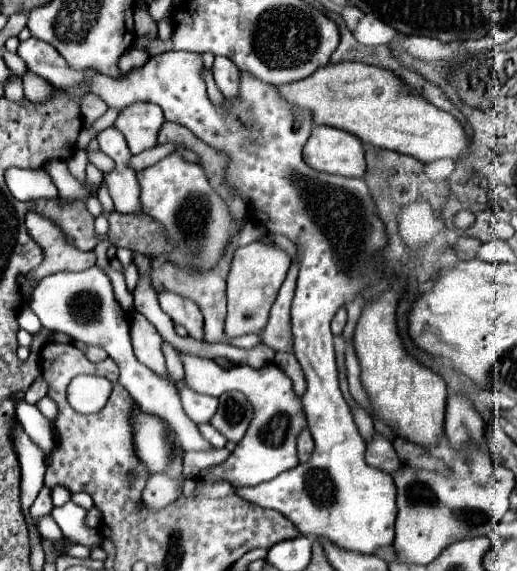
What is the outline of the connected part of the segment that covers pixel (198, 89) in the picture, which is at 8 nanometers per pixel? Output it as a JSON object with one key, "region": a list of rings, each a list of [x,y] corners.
{"region":[[[29,38],[21,42],[17,48],[17,54],[25,60],[27,68],[33,74],[45,78],[49,84],[53,84],[59,90],[87,86],[89,92],[97,94],[103,102],[107,102],[107,106],[113,106],[119,110],[135,102],[157,104],[163,110],[165,120],[189,128],[205,144],[223,150],[229,156],[227,182],[239,190],[241,198],[245,198],[249,210],[253,212],[253,218],[265,224],[269,232],[283,234],[299,246],[301,262],[299,262],[299,278],[297,278],[297,288],[293,296],[293,306],[291,306],[291,332],[293,332],[293,354],[297,356],[305,372],[305,380],[307,380],[307,390],[303,394],[303,410],[307,414],[309,430],[315,440],[315,452],[311,454],[309,462],[299,464],[293,470],[287,470],[269,482],[263,482],[257,486],[233,486],[233,490],[247,502],[281,512],[301,530],[303,536],[325,536],[341,548],[349,548],[349,550],[363,552],[363,554],[373,554],[379,546],[393,544],[393,538],[395,538],[393,524],[397,516],[397,504],[395,504],[397,488],[393,486],[391,474],[379,468],[373,468],[365,462],[365,440],[361,438],[355,426],[351,408],[343,400],[343,394],[339,388],[339,376],[337,376],[337,364],[335,364],[335,352],[333,352],[333,334],[329,328],[329,322],[335,316],[337,308],[353,300],[359,290],[367,288],[371,282],[379,278],[377,254],[385,246],[387,236],[385,236],[385,228],[379,222],[377,226],[371,226],[367,222],[369,218],[365,210],[371,200],[367,182],[363,178],[345,178],[345,176],[325,174],[325,172],[317,172],[309,168],[301,158],[301,146],[305,146],[307,138],[311,136],[311,128],[313,128],[311,116],[303,112],[301,126],[295,126],[291,106],[283,98],[279,98],[273,86],[257,78],[251,78],[251,74],[245,74],[245,72],[241,74],[239,100],[225,102],[227,108],[217,110],[205,94],[205,80],[203,80],[205,68],[203,68],[201,54],[165,52],[165,54],[149,58],[145,66],[131,70],[125,78],[119,78],[119,80],[99,74],[95,70],[89,72],[89,70],[71,68],[61,58],[61,54],[53,50],[51,44],[45,44],[37,38]]]}

